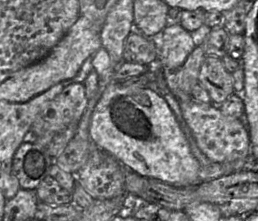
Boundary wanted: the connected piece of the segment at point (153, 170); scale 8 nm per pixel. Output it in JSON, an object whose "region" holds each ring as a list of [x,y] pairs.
{"region":[[[104,47],[99,48],[91,58],[93,69],[98,74],[102,95],[91,116],[90,140],[116,158],[126,169],[141,176],[158,179],[175,187],[201,184],[198,178],[200,163],[191,152],[189,142],[166,100],[158,92],[146,86],[121,85],[112,82],[114,66]]]}

